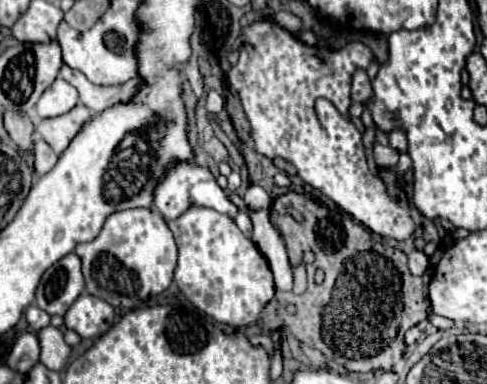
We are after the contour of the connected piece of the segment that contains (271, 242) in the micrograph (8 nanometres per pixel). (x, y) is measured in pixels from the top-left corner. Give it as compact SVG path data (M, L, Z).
M235 193L228 194L228 198L238 206L240 210L250 212L252 216L252 224L254 224L254 234L252 234L252 242L258 246L258 250L266 256L270 270L274 274L274 284L278 290L292 290L292 266L288 262L288 252L286 252L286 244L280 236L280 232L276 230L276 226L270 220L270 212L268 210L250 210L242 197Z

